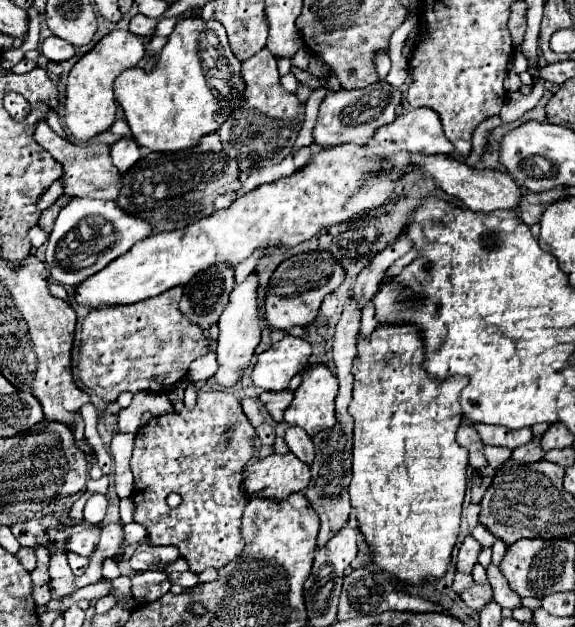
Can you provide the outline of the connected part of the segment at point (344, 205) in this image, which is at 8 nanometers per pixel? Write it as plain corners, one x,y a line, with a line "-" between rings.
412,109
398,115
394,123
376,131
376,137
364,147
346,143
322,149
314,155
312,163
296,175
242,195
230,209
216,211
186,229
158,233
136,243
136,247
116,259
116,263
110,263
104,271
98,271
92,279
80,283
74,291
74,299
76,303
92,309
132,305
172,287
186,285
190,277
212,265
228,263
234,267
248,259
264,243
272,243
270,249
280,249
308,241
326,227
348,221
362,211
380,207
392,195
396,181
402,179
412,153
454,153
452,143
440,127
440,117
432,109

